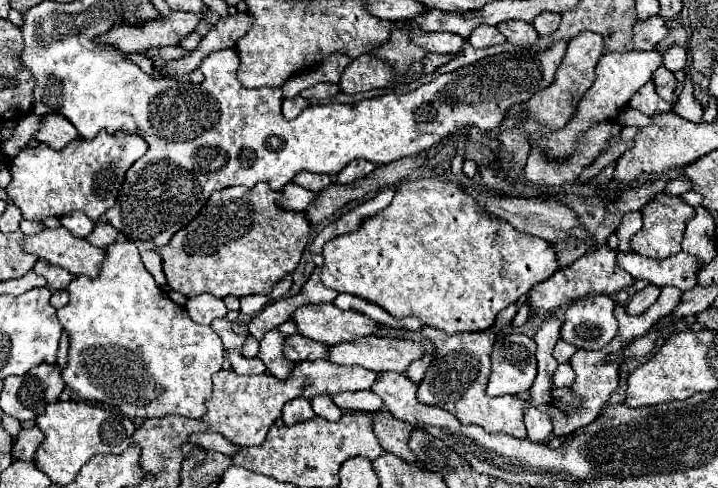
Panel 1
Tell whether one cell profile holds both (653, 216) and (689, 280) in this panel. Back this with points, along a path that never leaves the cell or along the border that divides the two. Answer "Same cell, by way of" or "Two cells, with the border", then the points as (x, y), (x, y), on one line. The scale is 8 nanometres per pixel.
Two cells, with the border (633, 253), (654, 260), (665, 260), (666, 258), (672, 257), (673, 255), (676, 255), (678, 254), (678, 252), (682, 251)

